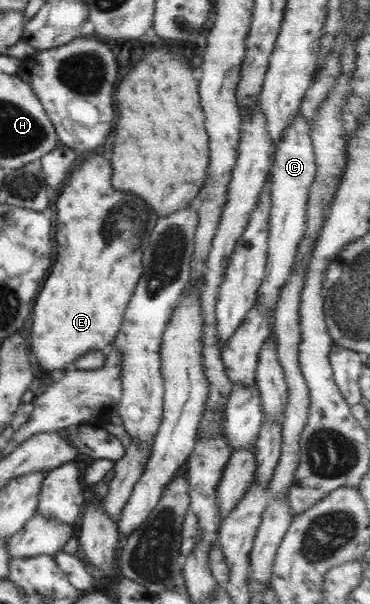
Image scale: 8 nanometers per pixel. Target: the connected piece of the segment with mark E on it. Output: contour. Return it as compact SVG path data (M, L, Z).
M90 155L80 167L74 167L70 172L56 199L58 255L48 279L44 281L44 287L36 297L30 337L32 357L48 372L73 368L74 360L88 350L108 350L122 326L124 310L142 277L142 251L146 249L144 239L148 239L158 215L144 199L112 189L110 177L110 161L102 155Z

